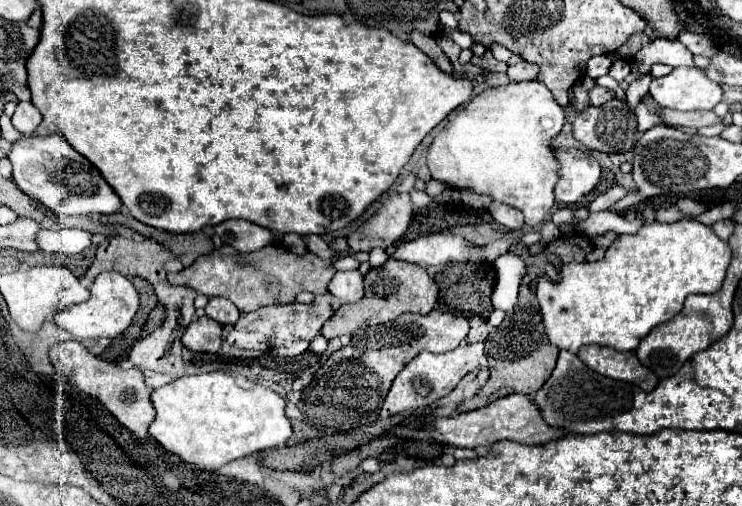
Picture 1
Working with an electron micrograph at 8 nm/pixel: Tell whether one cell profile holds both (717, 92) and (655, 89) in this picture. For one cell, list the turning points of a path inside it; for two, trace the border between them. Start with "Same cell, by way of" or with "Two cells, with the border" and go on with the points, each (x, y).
Same cell, by way of (686, 88)

